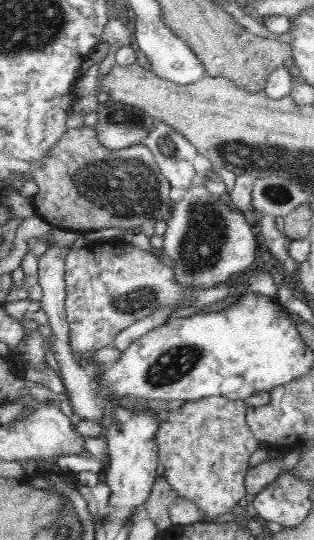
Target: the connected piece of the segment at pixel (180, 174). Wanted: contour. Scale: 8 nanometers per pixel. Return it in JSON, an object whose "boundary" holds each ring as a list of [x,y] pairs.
{"boundary":[[[155,119],[143,144],[150,149],[157,166],[171,183],[171,201],[181,202],[195,178],[193,162],[198,150],[175,128]]]}

